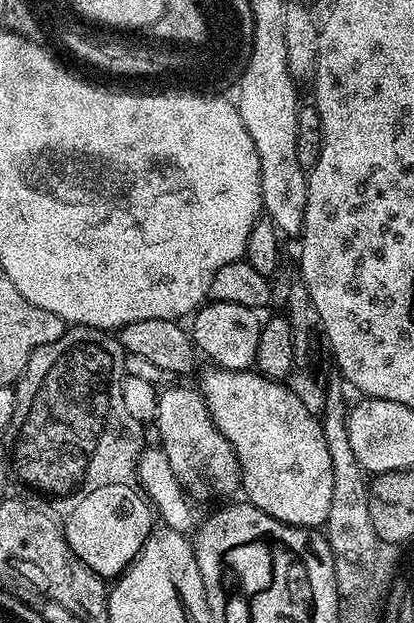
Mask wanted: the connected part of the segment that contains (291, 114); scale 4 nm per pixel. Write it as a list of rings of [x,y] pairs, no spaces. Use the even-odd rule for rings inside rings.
[[[266,35],[266,39],[254,36],[248,62],[238,80],[236,106],[260,157],[263,208],[279,232],[285,236],[297,236],[302,230],[306,211],[308,175],[296,158],[296,121],[300,100],[287,64],[285,35]],[[258,63],[266,63],[266,67],[258,67]]]

